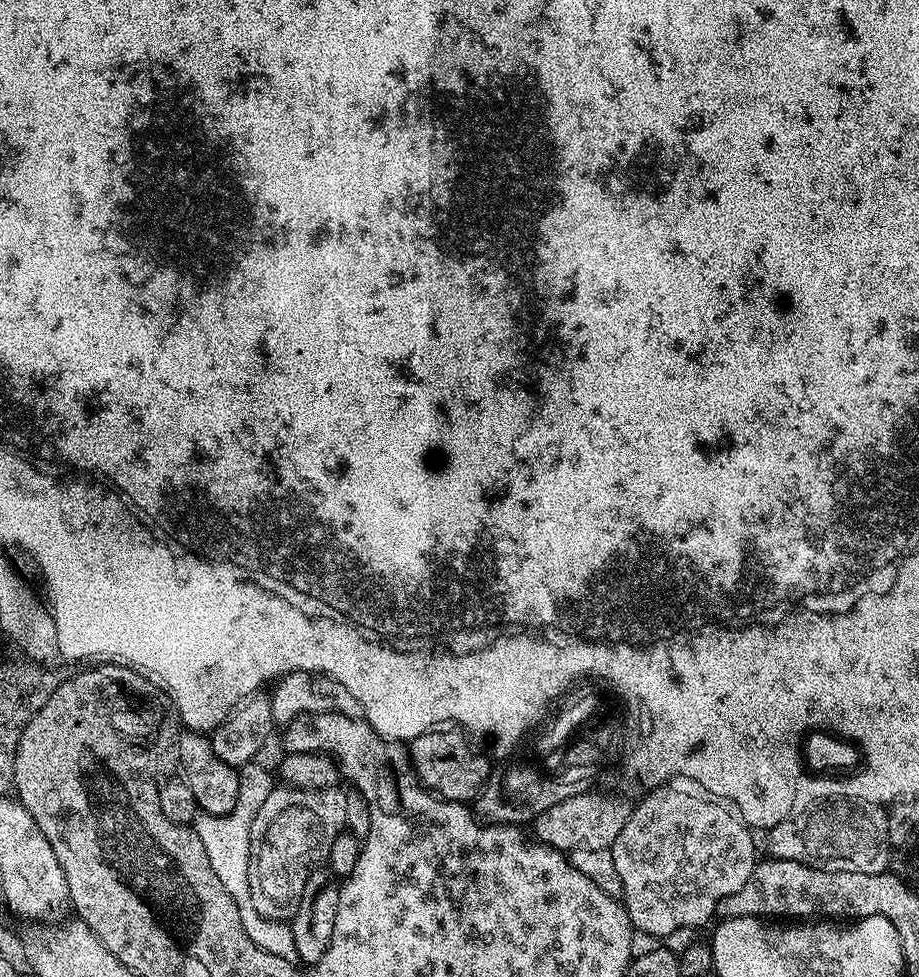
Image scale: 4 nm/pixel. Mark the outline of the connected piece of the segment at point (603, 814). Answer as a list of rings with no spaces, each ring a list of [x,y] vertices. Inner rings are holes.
[[[593,790],[566,798],[557,805],[550,806],[534,820],[535,839],[549,848],[558,848],[565,854],[574,850],[611,849],[622,830],[625,807],[613,802],[607,791]]]

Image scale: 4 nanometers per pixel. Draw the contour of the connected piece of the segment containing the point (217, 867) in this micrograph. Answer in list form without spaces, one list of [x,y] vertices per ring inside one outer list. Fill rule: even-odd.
[[[260,762],[245,764],[239,769],[238,775],[240,785],[234,808],[225,816],[211,816],[200,812],[194,820],[194,827],[198,838],[202,838],[202,846],[206,849],[206,858],[210,858],[210,866],[214,866],[214,874],[218,874],[218,882],[226,886],[226,894],[230,894],[230,898],[234,898],[238,906],[238,914],[242,918],[246,934],[250,934],[250,938],[262,950],[292,960],[296,951],[291,927],[278,920],[262,918],[262,914],[254,910],[254,904],[250,902],[250,886],[246,874],[250,854],[250,826],[254,822],[254,814],[258,814],[262,802],[266,802],[266,798],[272,793],[274,781]]]

